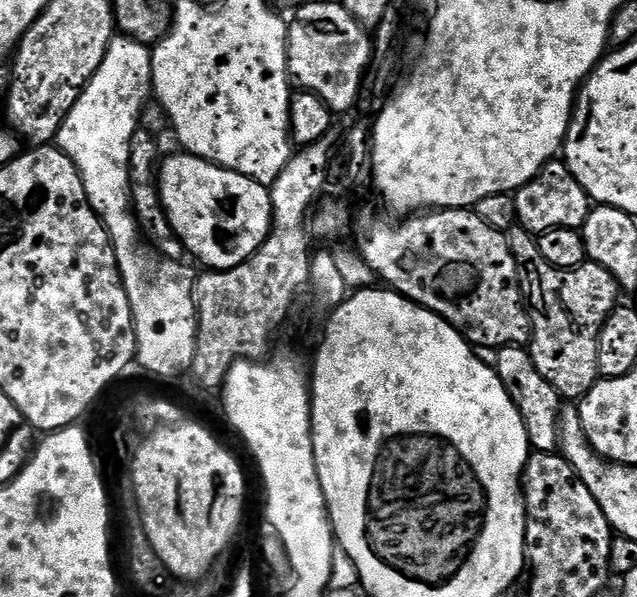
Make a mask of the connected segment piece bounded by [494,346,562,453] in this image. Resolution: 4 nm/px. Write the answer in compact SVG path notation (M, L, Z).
M509 346L498 351L498 362L494 366L498 378L502 378L502 386L512 393L512 401L522 414L522 422L526 426L529 445L536 452L555 453L560 439L560 409L562 397L538 370L532 361L531 351L524 346Z

